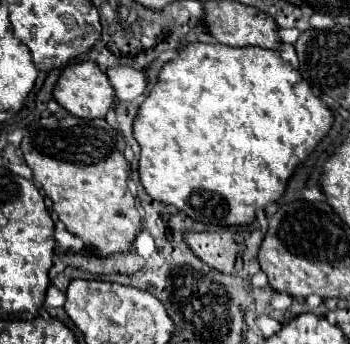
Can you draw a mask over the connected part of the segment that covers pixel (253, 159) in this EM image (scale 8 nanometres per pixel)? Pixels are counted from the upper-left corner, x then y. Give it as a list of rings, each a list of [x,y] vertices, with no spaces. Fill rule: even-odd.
[[[189,42],[177,50],[177,58],[169,60],[157,78],[157,84],[151,88],[143,104],[139,106],[137,118],[133,122],[133,136],[141,146],[141,158],[139,158],[139,180],[145,188],[145,192],[163,204],[171,204],[177,210],[185,212],[189,218],[203,222],[203,224],[215,224],[215,226],[237,226],[237,224],[251,224],[255,220],[255,210],[265,208],[269,202],[275,202],[283,196],[285,184],[291,178],[297,164],[301,164],[313,148],[319,144],[319,140],[327,134],[333,122],[333,114],[329,108],[311,92],[309,84],[303,80],[303,76],[285,62],[279,52],[265,50],[265,48],[231,48],[223,44],[203,44],[203,42]]]

